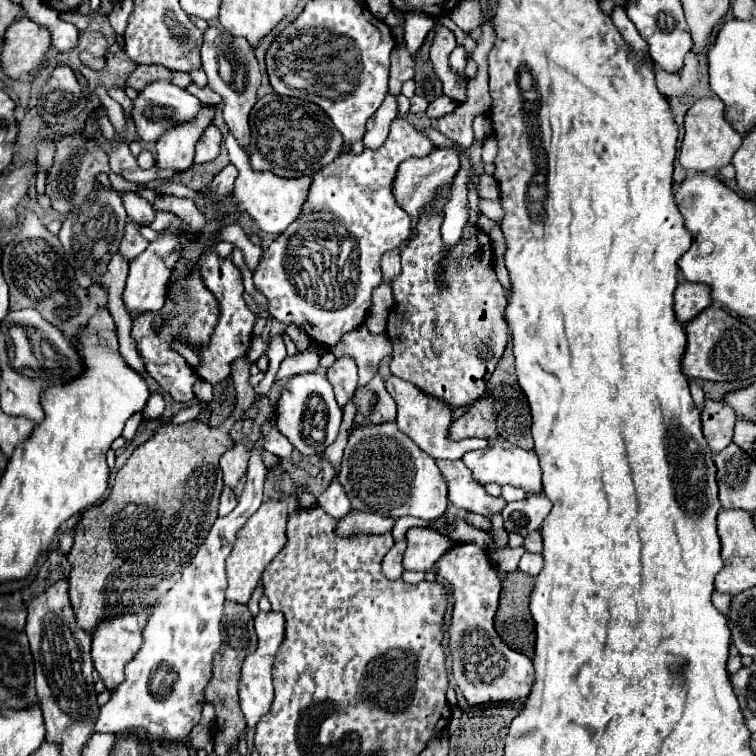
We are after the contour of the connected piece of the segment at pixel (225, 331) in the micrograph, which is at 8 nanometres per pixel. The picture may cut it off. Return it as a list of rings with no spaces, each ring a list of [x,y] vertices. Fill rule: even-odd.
[[[205,252],[199,256],[197,260],[197,268],[199,274],[203,278],[205,288],[217,298],[219,302],[219,320],[217,320],[217,328],[211,334],[211,340],[205,348],[197,348],[197,356],[199,356],[199,366],[193,368],[193,372],[209,382],[209,384],[219,384],[223,382],[229,374],[231,374],[231,364],[237,358],[245,358],[247,350],[251,346],[251,338],[253,338],[253,324],[255,324],[255,316],[253,312],[247,308],[245,300],[243,300],[243,276],[239,272],[239,268],[231,262],[229,258],[221,258],[215,252]]]

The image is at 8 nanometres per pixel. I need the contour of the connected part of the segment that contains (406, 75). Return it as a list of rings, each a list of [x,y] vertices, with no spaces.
[[[397,44],[391,52],[391,78],[389,78],[389,94],[399,96],[401,84],[413,78],[413,58],[405,44]]]

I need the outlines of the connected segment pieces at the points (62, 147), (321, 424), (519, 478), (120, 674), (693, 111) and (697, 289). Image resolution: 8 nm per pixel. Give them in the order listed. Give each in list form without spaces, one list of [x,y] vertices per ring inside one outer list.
[[[75,132],[75,134],[67,134],[57,142],[57,152],[53,158],[53,166],[51,166],[51,180],[47,180],[47,196],[53,202],[53,208],[59,214],[69,214],[69,212],[77,212],[81,208],[81,204],[87,200],[87,196],[93,192],[95,188],[95,176],[100,173],[108,174],[112,188],[117,192],[137,192],[139,196],[143,196],[147,202],[153,202],[157,198],[157,192],[145,186],[137,186],[131,184],[129,180],[117,176],[113,173],[109,166],[109,156],[99,148],[99,144],[91,138],[85,138],[83,134]]]
[[[297,374],[287,380],[279,400],[277,400],[277,430],[299,450],[303,456],[313,456],[327,446],[331,446],[337,438],[341,424],[341,408],[333,400],[333,388],[319,374]]]
[[[495,438],[491,440],[483,450],[473,450],[467,452],[463,456],[465,466],[473,472],[473,478],[481,484],[487,482],[495,482],[499,486],[503,484],[511,484],[511,486],[521,486],[525,492],[541,492],[541,466],[539,466],[539,458],[535,454],[535,450],[525,450],[519,448],[507,440]]]
[[[125,614],[125,616],[101,620],[101,624],[95,626],[91,656],[93,656],[95,670],[99,672],[107,690],[117,688],[117,684],[121,684],[125,680],[125,666],[137,654],[137,650],[141,648],[141,642],[143,642],[141,640],[141,626],[139,626],[139,620],[135,614]]]
[[[717,96],[699,98],[685,114],[685,136],[681,142],[679,164],[685,170],[719,172],[723,166],[727,166],[731,162],[731,156],[741,146],[741,142],[743,142],[743,136],[739,132],[735,132],[725,120],[723,102]]]
[[[681,282],[675,290],[675,316],[681,324],[693,320],[703,308],[711,306],[711,288],[701,282]]]

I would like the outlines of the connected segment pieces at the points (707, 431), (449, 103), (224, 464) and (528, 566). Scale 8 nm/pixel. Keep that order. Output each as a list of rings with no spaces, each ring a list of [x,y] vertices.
[[[705,400],[701,422],[703,422],[705,440],[713,452],[719,452],[731,442],[735,420],[737,420],[737,414],[729,404]]]
[[[441,94],[439,98],[435,98],[435,100],[429,104],[429,108],[427,108],[427,116],[435,122],[435,120],[437,120],[437,116],[449,114],[449,112],[453,112],[455,108],[457,108],[457,100],[453,102],[447,94]]]
[[[237,442],[233,448],[229,448],[225,452],[225,456],[221,456],[221,470],[223,470],[225,486],[229,486],[229,488],[237,486],[239,478],[247,472],[249,456],[251,456],[251,452],[241,442]]]
[[[525,552],[521,556],[521,562],[519,562],[519,570],[529,574],[529,576],[537,576],[543,568],[543,556],[541,554],[531,554],[531,552]]]

